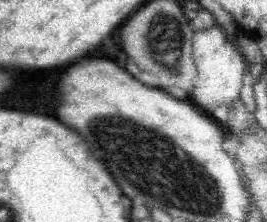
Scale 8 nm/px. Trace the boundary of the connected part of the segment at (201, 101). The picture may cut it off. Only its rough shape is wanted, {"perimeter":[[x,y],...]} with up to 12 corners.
{"perimeter":[[217,25],[196,30],[189,102],[230,112],[248,71]]}

